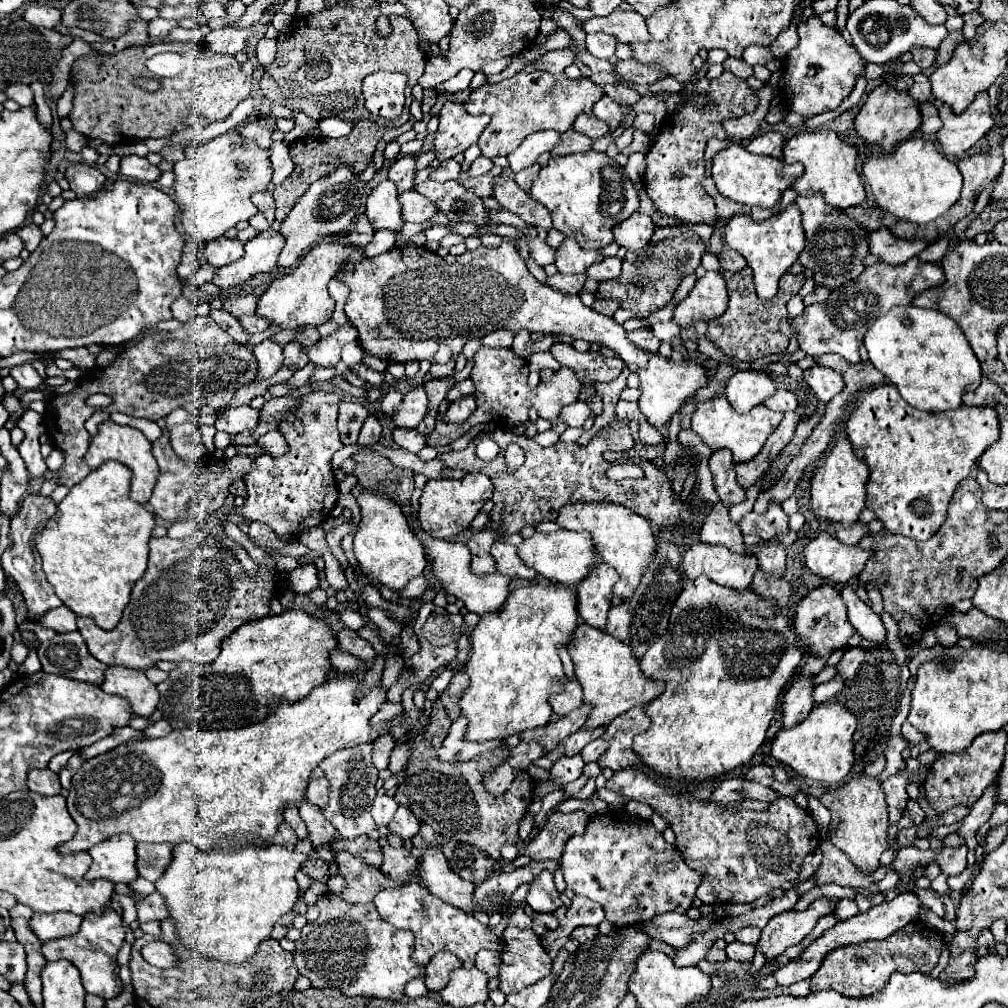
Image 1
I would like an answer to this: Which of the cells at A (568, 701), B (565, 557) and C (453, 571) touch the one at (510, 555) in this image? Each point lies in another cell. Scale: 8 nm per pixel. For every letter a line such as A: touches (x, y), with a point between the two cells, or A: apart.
A: apart
B: touches (523, 561)
C: touches (504, 574)

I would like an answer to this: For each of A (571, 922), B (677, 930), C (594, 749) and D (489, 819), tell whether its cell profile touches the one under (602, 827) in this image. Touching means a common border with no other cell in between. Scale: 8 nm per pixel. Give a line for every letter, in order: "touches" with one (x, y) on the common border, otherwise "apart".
A: touches (593, 901)
B: touches (659, 914)
C: apart
D: apart

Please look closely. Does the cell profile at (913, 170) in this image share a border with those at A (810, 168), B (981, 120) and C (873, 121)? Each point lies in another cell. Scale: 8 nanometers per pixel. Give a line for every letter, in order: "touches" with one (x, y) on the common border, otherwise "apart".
A: touches (865, 185)
B: touches (940, 150)
C: touches (895, 146)

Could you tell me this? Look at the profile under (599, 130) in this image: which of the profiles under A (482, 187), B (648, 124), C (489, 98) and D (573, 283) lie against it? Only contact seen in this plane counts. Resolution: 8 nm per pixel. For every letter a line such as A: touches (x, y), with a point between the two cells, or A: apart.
A: apart
B: apart
C: touches (578, 115)
D: apart

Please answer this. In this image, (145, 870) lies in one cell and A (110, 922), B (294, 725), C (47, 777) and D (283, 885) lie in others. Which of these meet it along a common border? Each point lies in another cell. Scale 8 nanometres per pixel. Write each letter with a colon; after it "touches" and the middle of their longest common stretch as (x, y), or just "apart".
A: apart
B: touches (155, 842)
C: apart
D: touches (167, 865)

